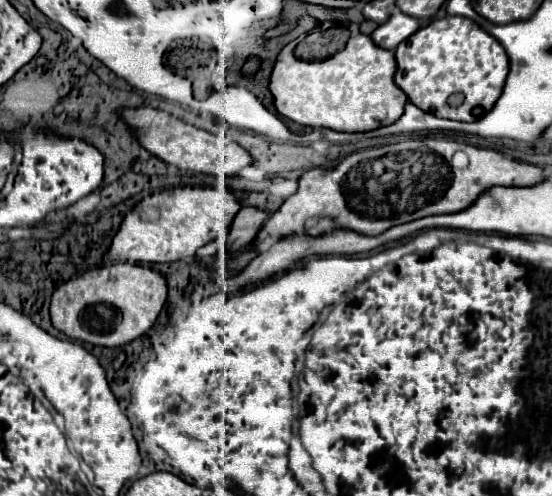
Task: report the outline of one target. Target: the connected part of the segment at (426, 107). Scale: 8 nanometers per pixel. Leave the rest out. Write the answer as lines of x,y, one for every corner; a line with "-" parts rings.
446,16
420,28
416,34
412,34
412,38
404,40
396,48
396,64
398,70
394,82
404,90
412,104
428,114
438,114
440,118
458,122
474,122
478,116
492,110
494,102
502,94
502,86
508,76
508,56
502,44
480,26
476,26
476,22
462,16

